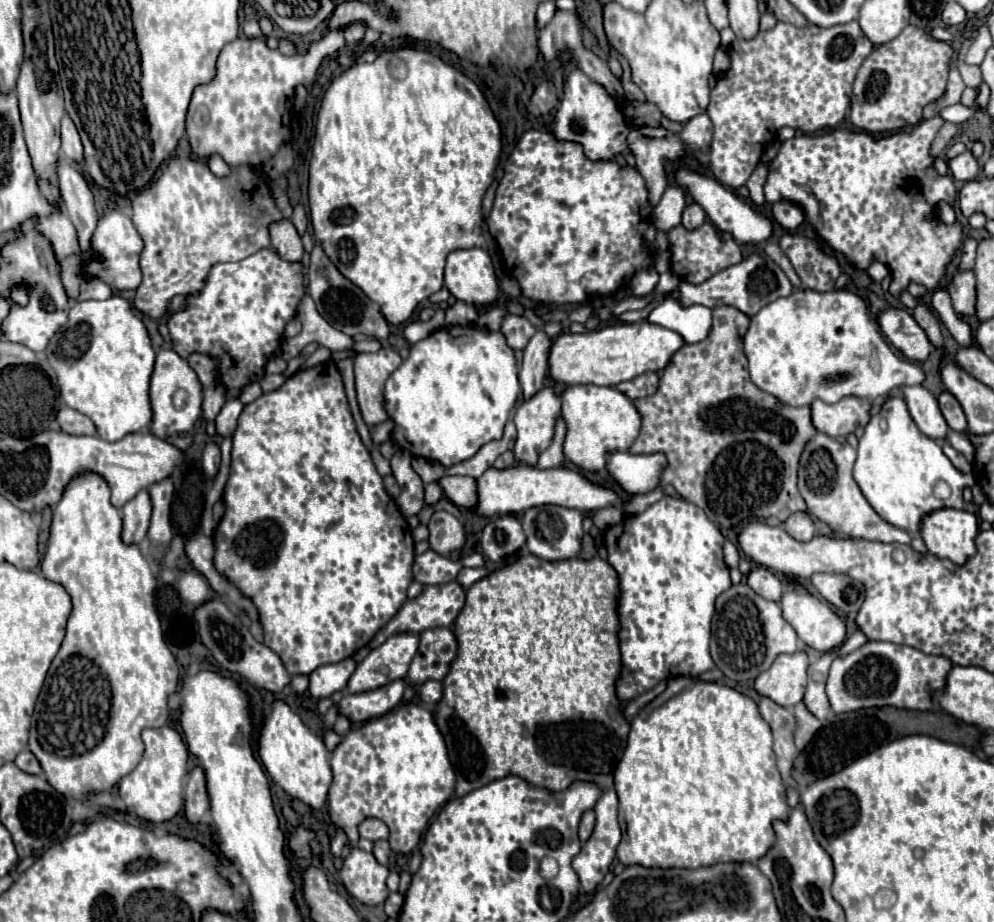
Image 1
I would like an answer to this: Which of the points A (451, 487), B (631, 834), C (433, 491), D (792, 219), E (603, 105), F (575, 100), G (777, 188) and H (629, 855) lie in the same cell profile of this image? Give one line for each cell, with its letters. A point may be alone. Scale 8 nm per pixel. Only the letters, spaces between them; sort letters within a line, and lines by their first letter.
A
B H
C
D
E F
G

